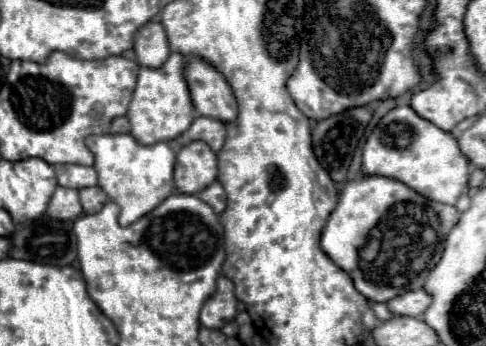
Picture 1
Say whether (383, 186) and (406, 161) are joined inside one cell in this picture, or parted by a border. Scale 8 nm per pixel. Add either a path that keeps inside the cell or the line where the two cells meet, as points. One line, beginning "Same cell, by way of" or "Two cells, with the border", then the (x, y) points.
Two cells, with the border (362, 173), (390, 176), (392, 179), (402, 181), (408, 187), (414, 188), (414, 191), (426, 196), (428, 199), (448, 205), (458, 205)

